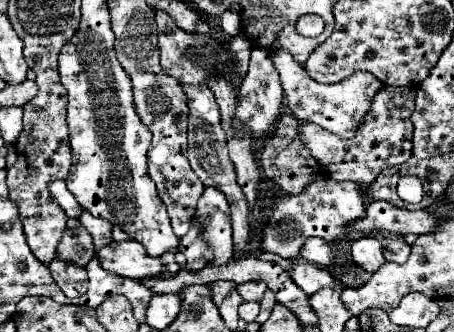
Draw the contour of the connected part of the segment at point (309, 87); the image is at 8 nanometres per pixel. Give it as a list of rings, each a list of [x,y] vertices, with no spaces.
[[[283,50],[273,54],[273,64],[281,76],[287,106],[291,108],[293,116],[297,120],[315,122],[315,124],[331,130],[333,134],[337,134],[341,138],[353,138],[355,136],[359,120],[369,112],[373,96],[383,86],[369,72],[355,72],[353,76],[349,76],[341,82],[335,82],[335,84],[319,84],[293,60],[293,56],[289,56],[289,52],[283,52]]]

